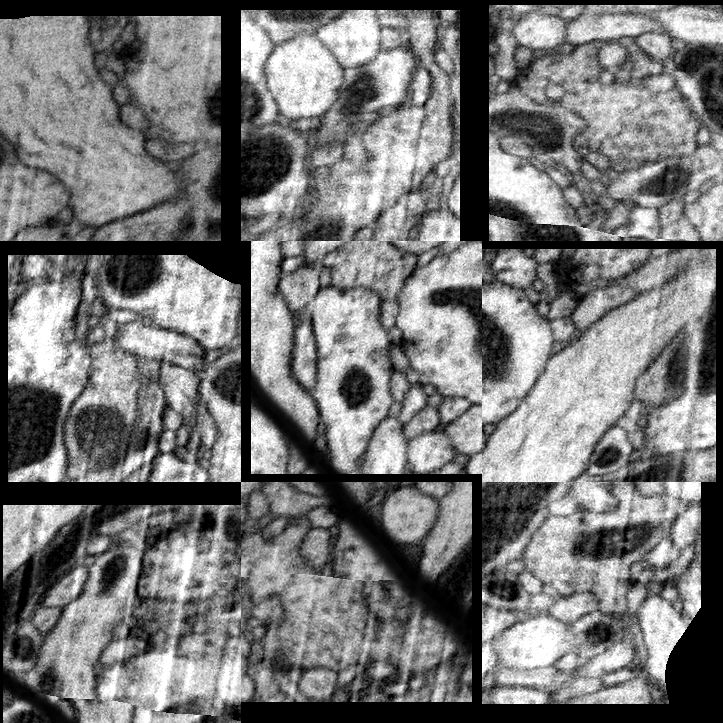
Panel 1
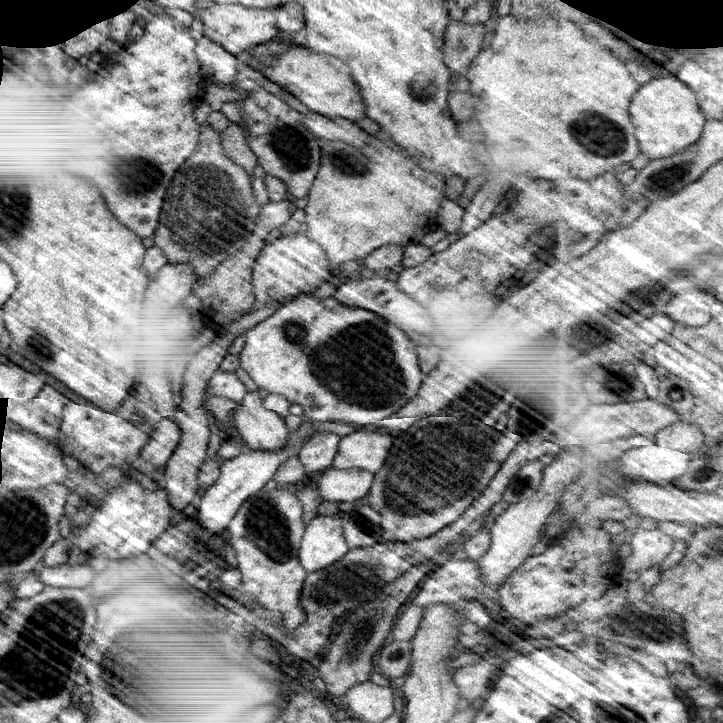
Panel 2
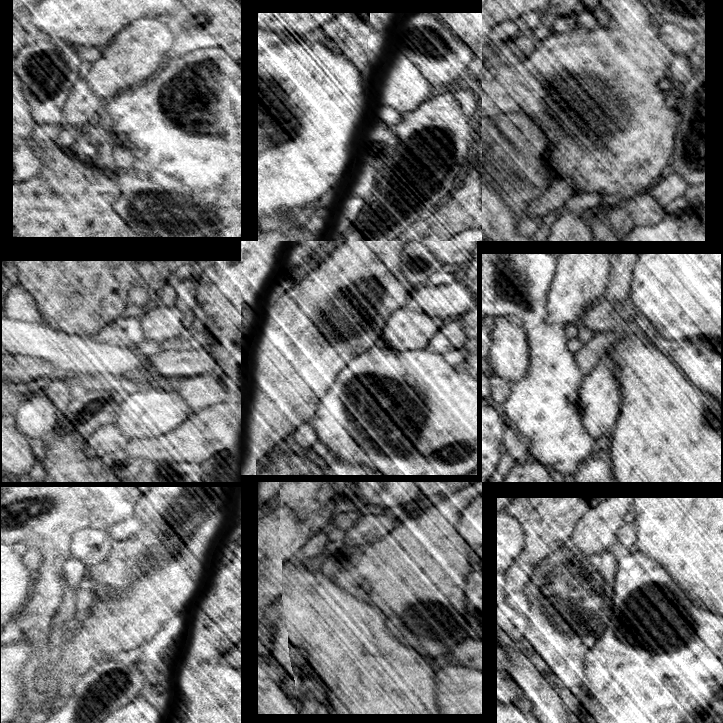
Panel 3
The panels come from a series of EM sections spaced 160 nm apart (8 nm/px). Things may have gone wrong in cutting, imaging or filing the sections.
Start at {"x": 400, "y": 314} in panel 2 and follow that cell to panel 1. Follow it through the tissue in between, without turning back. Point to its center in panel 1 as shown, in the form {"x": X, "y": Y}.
{"x": 511, "y": 267}

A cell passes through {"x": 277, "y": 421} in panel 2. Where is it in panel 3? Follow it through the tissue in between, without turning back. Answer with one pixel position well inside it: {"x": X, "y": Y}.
{"x": 509, "y": 352}

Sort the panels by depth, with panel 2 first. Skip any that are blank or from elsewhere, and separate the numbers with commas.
2, 3, 1

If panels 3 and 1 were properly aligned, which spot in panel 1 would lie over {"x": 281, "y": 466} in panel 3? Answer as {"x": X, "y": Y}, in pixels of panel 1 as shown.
{"x": 587, "y": 300}

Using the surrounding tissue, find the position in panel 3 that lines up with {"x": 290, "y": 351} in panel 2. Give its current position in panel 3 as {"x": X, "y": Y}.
{"x": 457, "y": 426}

